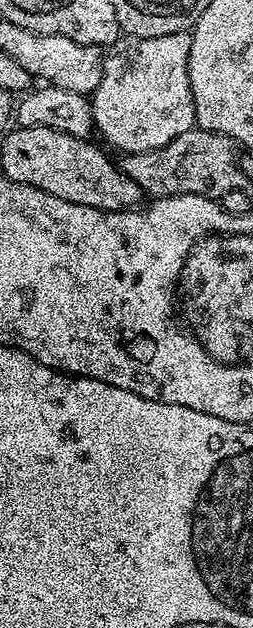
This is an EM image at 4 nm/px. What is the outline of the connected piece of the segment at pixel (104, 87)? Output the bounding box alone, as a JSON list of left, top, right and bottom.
[90,33,195,155]

